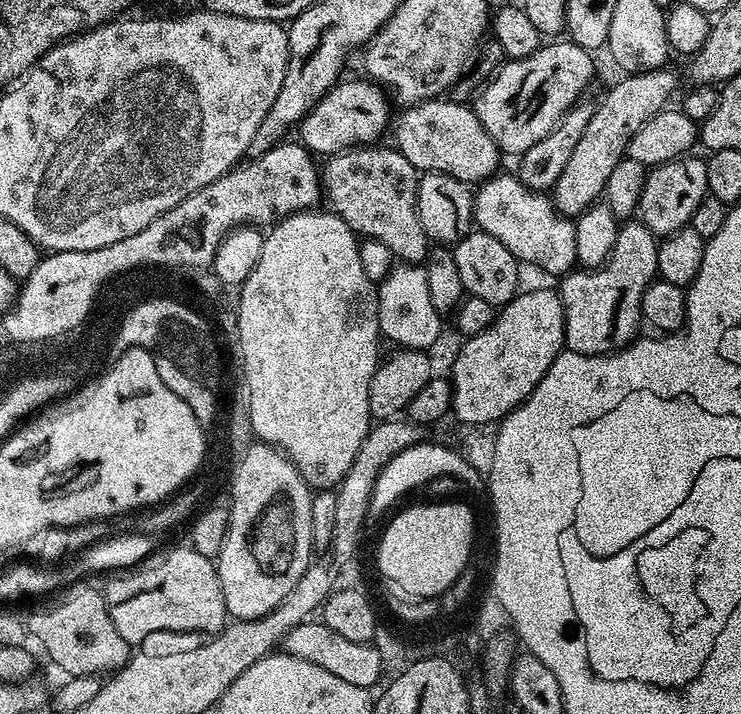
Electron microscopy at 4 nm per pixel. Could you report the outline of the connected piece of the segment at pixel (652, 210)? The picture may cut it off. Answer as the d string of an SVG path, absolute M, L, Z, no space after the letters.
M696 154L680 156L665 164L655 165L647 173L645 186L641 190L638 219L645 224L658 238L674 234L689 227L694 218L694 210L709 195L706 163L699 160Z

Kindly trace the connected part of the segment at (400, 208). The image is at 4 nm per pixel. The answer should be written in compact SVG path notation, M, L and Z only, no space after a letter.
M361 146L349 148L347 152L338 152L327 157L322 164L322 192L330 203L331 211L350 226L357 237L376 239L388 246L397 261L405 264L420 264L428 259L430 241L422 230L422 222L418 218L416 195L420 185L421 173L406 160L395 147Z

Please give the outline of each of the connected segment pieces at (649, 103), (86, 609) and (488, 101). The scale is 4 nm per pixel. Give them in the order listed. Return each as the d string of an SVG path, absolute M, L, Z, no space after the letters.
M667 67L655 68L653 72L634 72L625 75L601 100L592 111L590 126L586 126L574 154L570 154L570 162L558 177L554 191L551 193L552 203L557 210L569 218L582 215L592 204L597 203L605 195L607 180L614 173L620 160L625 159L628 143L650 118L669 107L672 95L676 92L676 76L668 72Z
M88 582L77 583L72 590L61 604L54 605L49 612L40 608L26 616L29 637L37 640L44 647L45 654L68 676L115 673L128 663L130 646L126 638L118 634L110 618L103 591L99 587L91 588Z
M562 41L545 43L529 57L504 62L496 77L481 90L474 109L501 153L521 154L541 142L589 86L595 57L574 41Z

